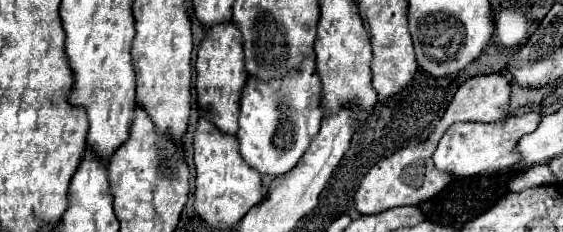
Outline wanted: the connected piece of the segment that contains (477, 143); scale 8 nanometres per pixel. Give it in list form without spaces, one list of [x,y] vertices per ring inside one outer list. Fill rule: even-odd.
[[[530,111],[520,117],[506,117],[496,123],[454,123],[440,139],[440,145],[432,159],[440,171],[450,171],[458,177],[484,175],[508,169],[520,161],[516,151],[518,141],[524,135],[532,133],[540,125],[540,119],[542,115],[538,111]]]

